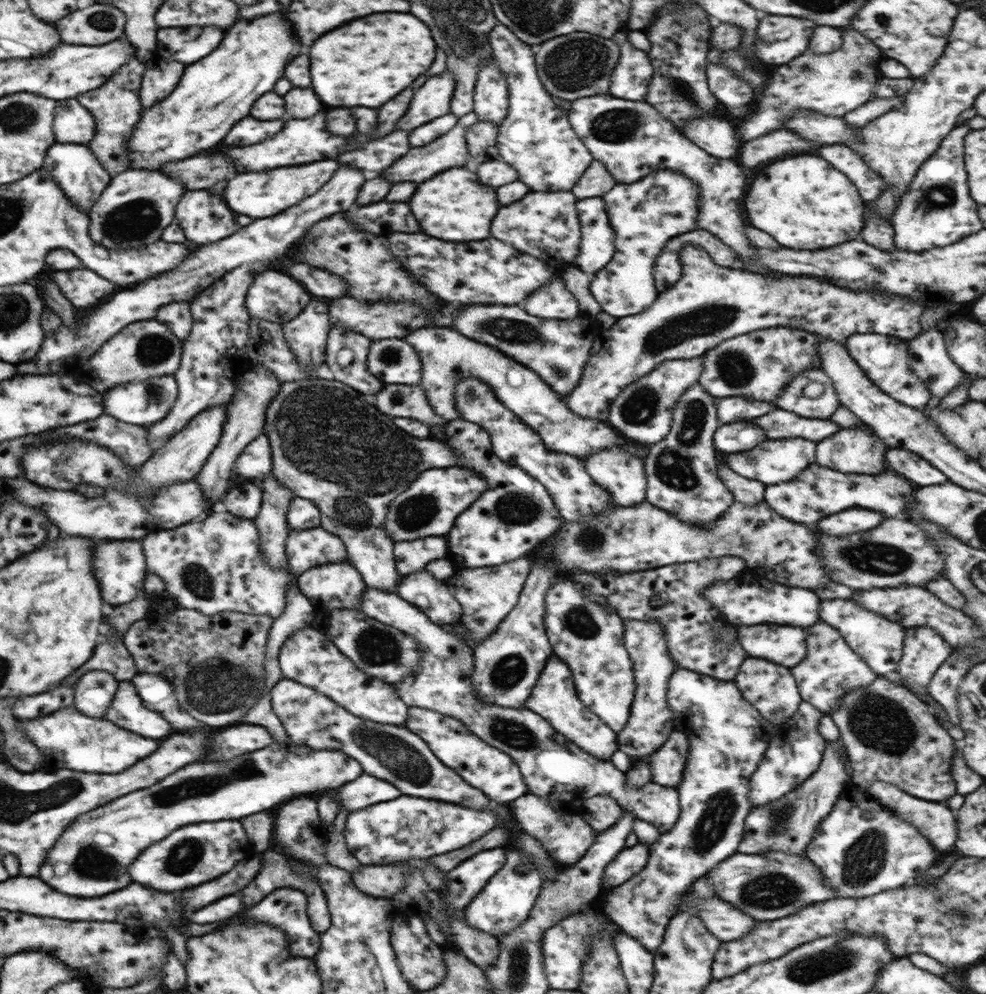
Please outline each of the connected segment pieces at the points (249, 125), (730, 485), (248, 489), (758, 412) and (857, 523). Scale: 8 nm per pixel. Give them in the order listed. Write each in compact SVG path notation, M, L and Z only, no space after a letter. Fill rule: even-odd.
M252 116L242 118L234 128L228 132L224 142L228 146L248 146L248 144L258 144L274 134L278 134L284 126L284 120L256 120Z
M720 464L718 468L718 477L722 483L733 494L734 500L742 504L758 504L762 501L764 494L764 484L746 480L732 471L726 464Z
M235 482L220 500L220 508L242 519L254 519L261 510L262 493L258 482Z
M728 396L717 400L716 408L718 408L718 420L721 420L723 424L758 418L772 410L772 406L768 402L746 400L746 398L738 396Z
M850 508L846 512L836 512L834 516L826 516L814 526L817 531L828 536L844 536L848 533L866 532L876 528L882 522L880 512L870 512L864 508Z

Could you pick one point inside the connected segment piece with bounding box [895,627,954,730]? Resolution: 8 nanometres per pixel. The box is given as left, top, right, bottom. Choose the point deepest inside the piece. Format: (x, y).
(924, 650)

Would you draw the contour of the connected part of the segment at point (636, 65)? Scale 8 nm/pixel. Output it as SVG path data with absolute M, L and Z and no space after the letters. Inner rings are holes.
M616 32L612 36L612 42L619 46L620 56L614 70L609 84L609 93L616 98L623 100L630 100L634 102L645 101L646 93L652 76L654 76L654 69L652 68L652 60L647 55L647 52L636 48L629 40L626 32Z

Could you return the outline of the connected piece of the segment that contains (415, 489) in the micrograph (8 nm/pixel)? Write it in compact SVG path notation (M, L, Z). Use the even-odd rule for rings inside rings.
M466 467L432 468L421 472L408 490L396 496L389 504L384 528L393 542L414 540L427 536L443 536L454 527L457 517L486 492L486 479L480 472Z

